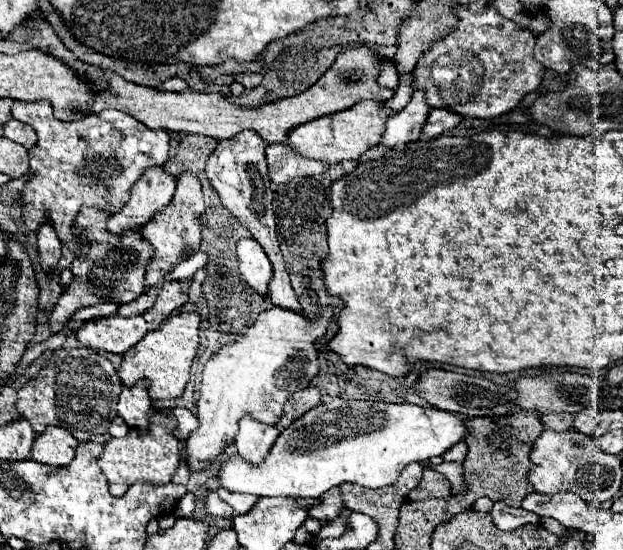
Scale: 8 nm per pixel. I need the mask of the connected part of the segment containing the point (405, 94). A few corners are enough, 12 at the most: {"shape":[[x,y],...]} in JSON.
{"shape":[[399,74],[395,96],[385,104],[401,110],[409,102],[411,76]]}

